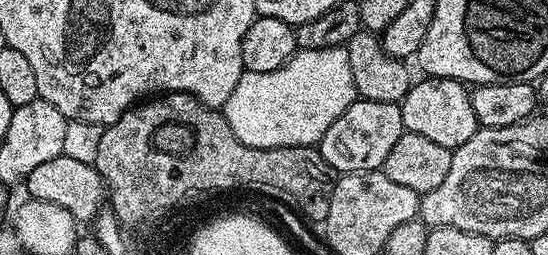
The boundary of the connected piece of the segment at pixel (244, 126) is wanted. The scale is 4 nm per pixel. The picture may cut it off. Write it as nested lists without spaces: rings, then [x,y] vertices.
[[[347,46],[334,49],[297,50],[295,55],[282,65],[282,69],[274,69],[270,73],[254,73],[245,71],[238,77],[238,85],[234,85],[234,93],[224,102],[222,113],[234,129],[234,137],[242,141],[242,145],[250,145],[258,149],[271,147],[316,147],[320,138],[350,109],[352,102],[357,99],[354,73],[350,73]]]

